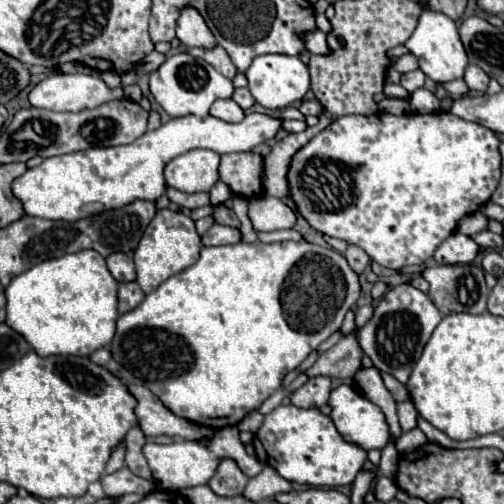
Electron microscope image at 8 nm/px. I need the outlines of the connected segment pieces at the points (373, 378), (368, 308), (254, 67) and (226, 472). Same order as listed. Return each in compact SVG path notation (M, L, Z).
M360 369L360 373L356 373L356 377L354 377L354 385L366 399L370 399L374 405L378 405L382 409L382 413L386 415L386 423L390 427L392 441L398 439L402 435L402 429L400 429L398 417L396 417L396 401L384 387L380 373L376 369Z
M364 305L364 307L354 307L356 311L356 327L362 327L368 323L368 319L372 317L374 313L374 307L372 305Z
M260 55L252 61L246 77L250 93L266 109L284 109L300 101L310 89L308 67L300 61L300 57L290 57L290 55Z
M222 461L216 475L208 481L210 489L220 497L236 497L244 493L248 477L236 467L234 461Z

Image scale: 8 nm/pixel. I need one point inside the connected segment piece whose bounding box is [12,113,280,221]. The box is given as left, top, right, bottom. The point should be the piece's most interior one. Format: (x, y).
(63, 188)

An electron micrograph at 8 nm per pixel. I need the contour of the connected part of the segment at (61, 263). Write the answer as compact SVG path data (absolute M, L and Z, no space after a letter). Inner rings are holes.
M88 249L84 253L72 253L64 255L58 259L48 259L32 269L16 275L8 289L4 291L6 295L6 323L20 333L32 349L40 357L48 355L76 355L76 357L88 357L100 347L110 345L114 333L116 333L116 319L118 319L118 283L112 277L112 273L106 267L104 257L100 253Z

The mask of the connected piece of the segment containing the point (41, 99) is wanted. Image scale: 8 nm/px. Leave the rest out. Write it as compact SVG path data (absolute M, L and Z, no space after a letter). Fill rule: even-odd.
M92 71L90 75L86 73L76 73L76 75L62 75L62 73L52 73L46 79L42 79L28 95L28 101L32 107L40 109L50 109L50 111L82 111L82 109L94 109L102 105L104 101L112 101L112 97L122 97L122 89L108 89L104 81L98 77L98 71Z

